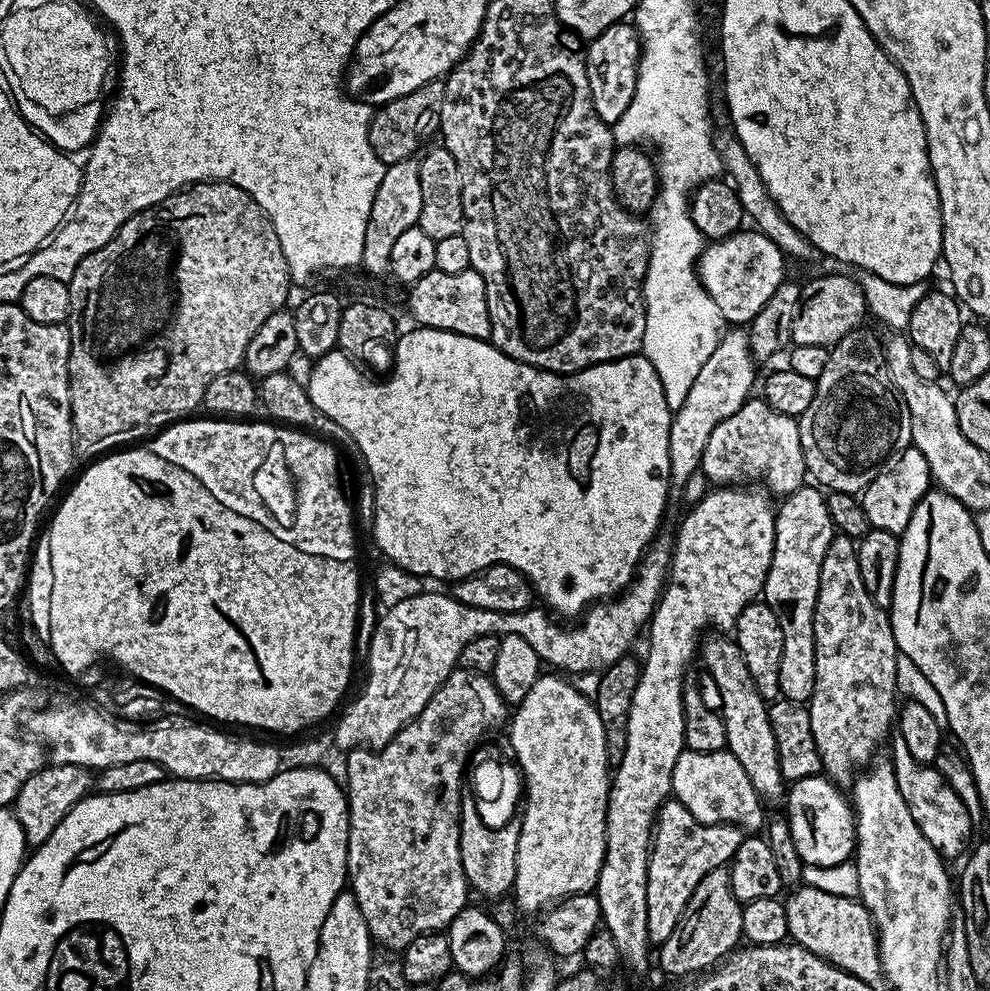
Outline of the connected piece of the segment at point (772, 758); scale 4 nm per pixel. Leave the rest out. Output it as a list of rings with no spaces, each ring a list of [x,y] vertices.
[[[712,634],[699,645],[698,656],[701,661],[704,659],[704,668],[720,695],[718,711],[726,726],[727,751],[742,762],[742,770],[746,770],[746,778],[750,778],[761,800],[771,802],[779,796],[781,799],[786,792],[786,781],[778,766],[774,730],[770,730],[768,721],[768,704],[762,694],[758,694],[758,686],[754,686],[754,678],[750,678],[746,662],[742,662],[742,650],[738,650],[735,639],[724,634]]]

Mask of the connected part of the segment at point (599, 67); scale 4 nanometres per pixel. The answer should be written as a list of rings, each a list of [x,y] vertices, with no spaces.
[[[621,22],[602,30],[587,45],[588,53],[583,53],[586,78],[590,82],[590,98],[594,102],[594,110],[602,122],[614,125],[622,114],[626,114],[626,106],[636,93],[636,75],[640,69],[640,34],[631,23]]]

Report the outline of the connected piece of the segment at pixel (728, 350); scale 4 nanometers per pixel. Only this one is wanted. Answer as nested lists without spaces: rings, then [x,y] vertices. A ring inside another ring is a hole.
[[[740,326],[729,327],[718,346],[714,346],[714,354],[710,354],[702,370],[698,370],[698,378],[694,378],[686,402],[675,409],[670,426],[670,484],[673,489],[682,487],[692,475],[700,472],[702,454],[706,442],[710,442],[710,434],[714,434],[714,426],[730,418],[730,414],[734,414],[734,410],[742,407],[753,395],[756,368],[758,364],[752,358],[747,331]]]

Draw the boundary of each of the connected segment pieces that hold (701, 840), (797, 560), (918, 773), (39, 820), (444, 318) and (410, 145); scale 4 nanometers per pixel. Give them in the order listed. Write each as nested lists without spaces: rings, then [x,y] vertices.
[[[665,799],[656,813],[652,850],[648,857],[646,918],[648,938],[653,945],[663,944],[670,934],[674,934],[674,926],[678,926],[678,918],[682,918],[682,910],[686,910],[694,886],[698,886],[710,870],[725,867],[744,838],[745,833],[733,824],[703,824],[679,800]]]
[[[819,487],[799,488],[779,501],[774,550],[770,570],[764,579],[762,600],[770,606],[770,610],[774,610],[774,618],[778,618],[778,626],[782,626],[782,662],[778,669],[780,694],[783,699],[793,700],[796,704],[807,705],[814,694],[814,610],[818,598],[822,558],[833,535],[828,501]]]
[[[896,738],[891,744],[890,759],[896,775],[896,785],[902,798],[906,798],[906,806],[910,806],[910,818],[914,818],[918,830],[922,830],[926,842],[934,846],[939,856],[948,862],[956,859],[959,861],[973,843],[972,816],[968,813],[963,798],[952,789],[951,782],[939,772],[939,767],[919,764],[917,760],[910,758],[910,750],[906,750],[906,742]]]
[[[45,763],[44,767],[30,774],[26,782],[22,782],[22,790],[18,790],[14,801],[14,811],[22,826],[25,845],[39,846],[54,834],[58,822],[70,814],[70,810],[89,795],[94,788],[94,776],[91,771],[77,764]]]
[[[473,268],[462,270],[462,274],[446,274],[433,270],[418,278],[418,282],[411,284],[407,292],[408,312],[416,319],[415,323],[419,327],[437,328],[479,340],[488,340],[491,337],[486,282],[482,282],[482,274],[478,274]]]
[[[432,80],[426,86],[418,86],[418,90],[402,94],[389,104],[379,105],[373,111],[372,121],[368,124],[368,137],[370,146],[374,154],[378,154],[380,161],[387,166],[411,160],[425,147],[424,140],[430,139],[432,132],[434,136],[439,129],[443,97],[444,80]]]

